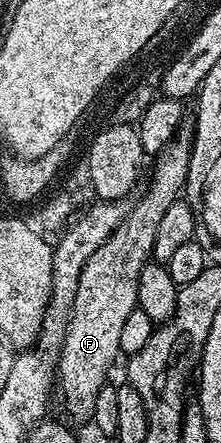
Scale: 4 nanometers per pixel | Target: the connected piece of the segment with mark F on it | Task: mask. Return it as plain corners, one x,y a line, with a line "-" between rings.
190,124
179,126
175,138
157,154
151,182
139,202
124,212
123,221
115,228
113,235
109,235
109,239
105,239
105,243
101,243
101,247
89,255
81,271
57,370
57,389
63,392
63,405
68,415
79,421
86,422
90,418
97,403
97,391
108,384
110,377
107,376
115,360
120,360
121,331
125,331
125,322
139,303
137,279
141,279
141,271
152,260
157,227
161,227
165,211
169,211
169,206
180,200
186,190
194,139
195,130

